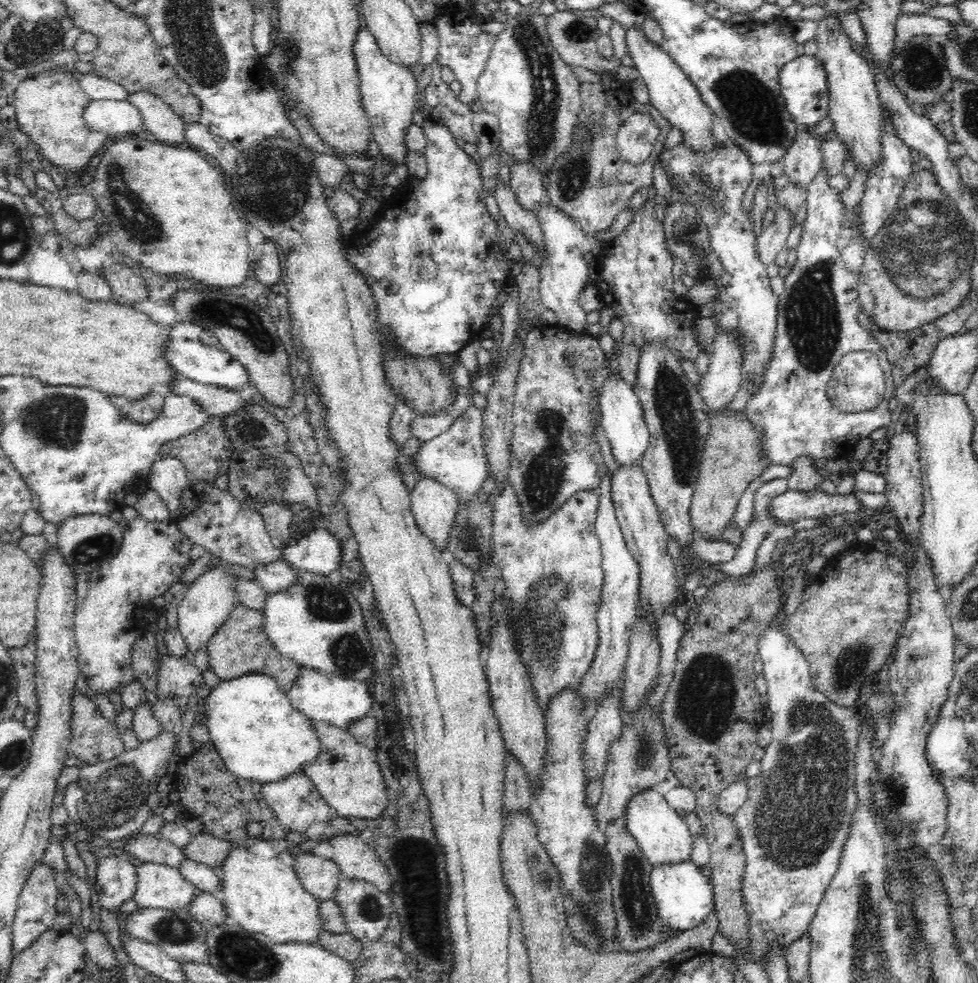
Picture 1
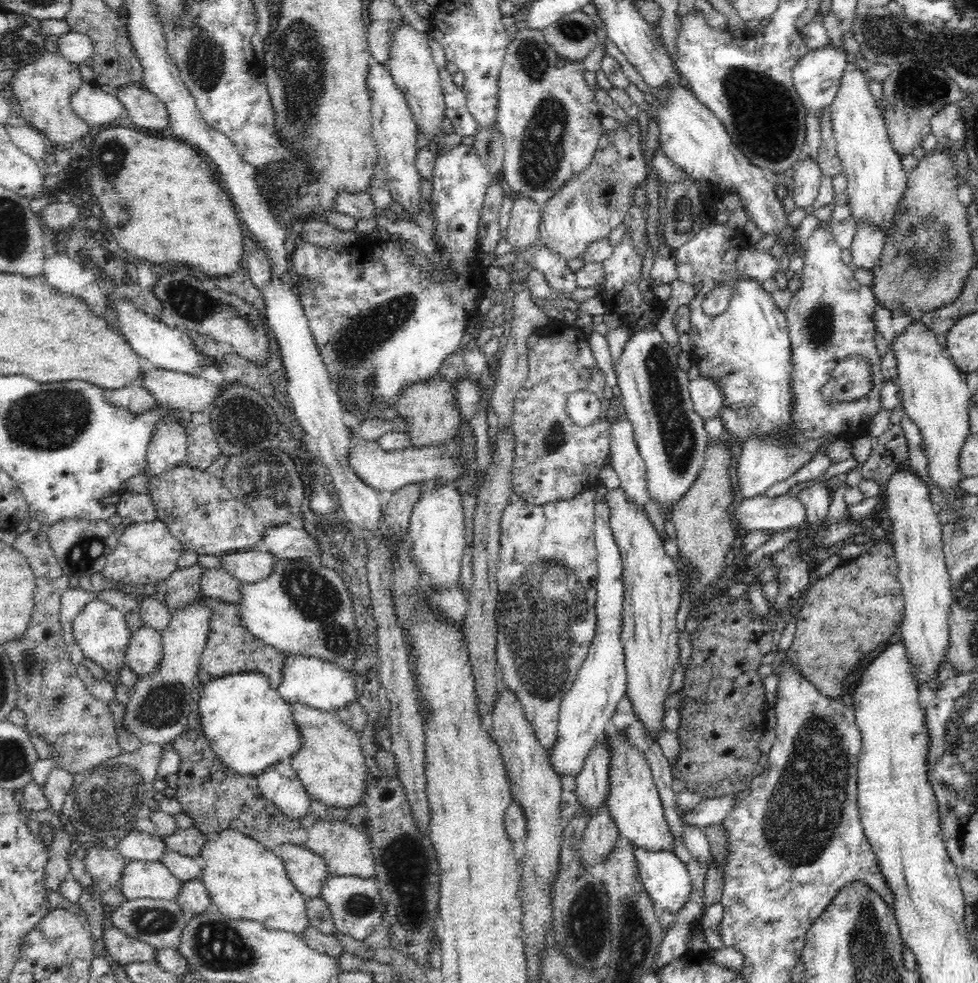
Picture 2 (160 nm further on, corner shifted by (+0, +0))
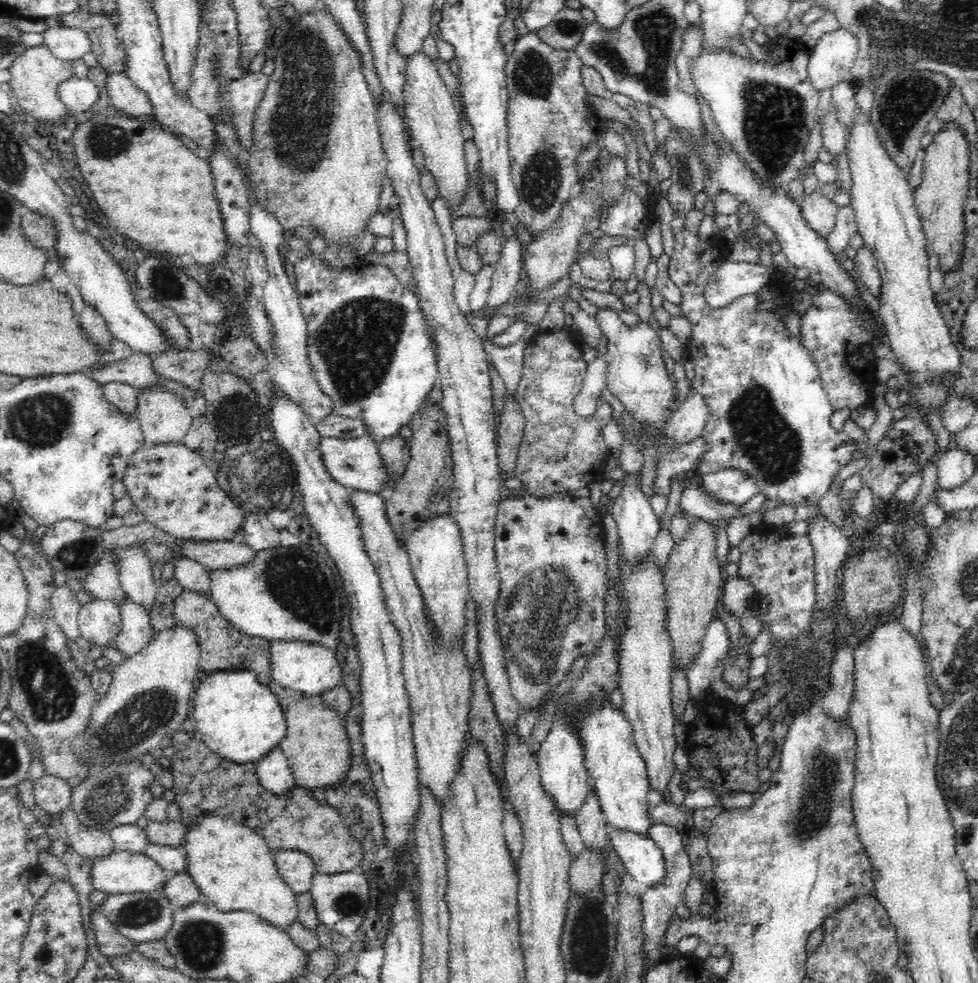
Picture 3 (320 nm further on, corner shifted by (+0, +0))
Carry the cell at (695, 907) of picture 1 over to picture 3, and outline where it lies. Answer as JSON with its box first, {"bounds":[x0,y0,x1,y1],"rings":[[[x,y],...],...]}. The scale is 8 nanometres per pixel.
{"bounds":[609,827,666,896],"rings":[[[609,827],[609,837],[612,849],[620,856],[626,867],[628,879],[624,880],[623,884],[628,889],[628,894],[641,896],[650,888],[662,884],[662,880],[666,880],[665,856],[652,839],[635,832],[620,831],[614,827]]]}

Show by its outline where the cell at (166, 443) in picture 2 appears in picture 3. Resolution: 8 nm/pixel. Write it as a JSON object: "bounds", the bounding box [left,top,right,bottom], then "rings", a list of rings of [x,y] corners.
{"bounds":[134,385,193,443],"rings":[[[164,385],[145,389],[138,389],[138,408],[134,412],[140,421],[145,442],[180,443],[193,421],[188,408]]]}

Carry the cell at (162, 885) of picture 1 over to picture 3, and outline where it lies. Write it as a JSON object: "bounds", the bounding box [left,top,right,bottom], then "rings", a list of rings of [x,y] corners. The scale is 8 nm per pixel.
{"bounds":[91,849,168,894],"rings":[[[114,849],[103,857],[96,857],[91,862],[92,885],[94,890],[106,894],[128,894],[138,892],[160,892],[164,888],[164,884],[168,882],[164,870],[149,856],[145,856],[142,852],[130,853]]]}

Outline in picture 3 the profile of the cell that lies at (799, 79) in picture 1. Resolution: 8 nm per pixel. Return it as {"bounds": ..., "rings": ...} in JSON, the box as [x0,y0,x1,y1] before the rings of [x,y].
{"bounds":[807,27,858,92],"rings":[[[842,27],[819,38],[807,65],[810,86],[821,92],[848,79],[858,50],[858,37]]]}

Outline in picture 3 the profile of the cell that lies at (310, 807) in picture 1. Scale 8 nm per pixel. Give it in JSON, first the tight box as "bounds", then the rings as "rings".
{"bounds":[256,747,296,795],"rings":[[[279,747],[272,748],[268,756],[256,763],[256,768],[260,784],[264,790],[272,792],[272,795],[289,795],[294,790],[296,782],[292,768]]]}

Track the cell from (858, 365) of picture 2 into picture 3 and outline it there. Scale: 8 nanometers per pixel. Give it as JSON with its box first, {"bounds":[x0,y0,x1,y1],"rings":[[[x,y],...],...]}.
{"bounds":[669,230,856,506],"rings":[[[682,230],[675,236],[674,254],[669,265],[670,279],[682,291],[682,314],[686,314],[692,327],[692,335],[686,343],[694,363],[692,386],[706,399],[710,408],[709,419],[701,432],[705,449],[691,476],[698,478],[724,468],[737,468],[757,480],[759,492],[768,500],[788,506],[818,505],[832,488],[836,474],[850,464],[856,445],[843,429],[838,431],[830,424],[830,416],[835,411],[810,352],[806,351],[799,338],[790,333],[783,320],[778,320],[770,311],[754,310],[760,303],[756,294],[742,296],[731,303],[730,316],[724,316],[724,312],[720,316],[719,310],[712,309],[705,302],[704,288],[708,278],[722,262],[729,260],[728,246],[731,245],[732,242],[726,244],[723,238],[700,242],[694,231]]]}

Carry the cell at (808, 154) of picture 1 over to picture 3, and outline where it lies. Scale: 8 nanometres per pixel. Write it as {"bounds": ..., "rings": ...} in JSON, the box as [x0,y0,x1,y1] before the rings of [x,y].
{"bounds":[798,184,838,239],"rings":[[[820,184],[813,193],[804,194],[798,203],[807,225],[826,239],[834,230],[838,205],[821,193]]]}

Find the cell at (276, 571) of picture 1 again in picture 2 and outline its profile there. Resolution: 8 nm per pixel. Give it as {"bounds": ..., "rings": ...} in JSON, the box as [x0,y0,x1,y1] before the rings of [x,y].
{"bounds":[221,549,274,584],"rings":[[[260,549],[222,555],[221,569],[229,572],[242,583],[254,584],[267,579],[274,568],[273,554]]]}

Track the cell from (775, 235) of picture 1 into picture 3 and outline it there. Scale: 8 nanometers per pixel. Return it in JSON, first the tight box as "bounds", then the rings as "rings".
{"bounds":[704,261,772,311],"rings":[[[724,261],[708,278],[704,288],[705,302],[720,311],[734,300],[769,285],[772,273],[770,269],[752,262]]]}

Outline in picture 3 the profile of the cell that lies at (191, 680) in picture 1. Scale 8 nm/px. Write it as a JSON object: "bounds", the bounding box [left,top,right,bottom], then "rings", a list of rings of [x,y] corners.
{"bounds":[112,598,153,657],"rings":[[[124,598],[119,605],[121,612],[121,630],[112,642],[125,657],[135,655],[152,642],[153,630],[150,626],[148,612],[130,598]]]}

